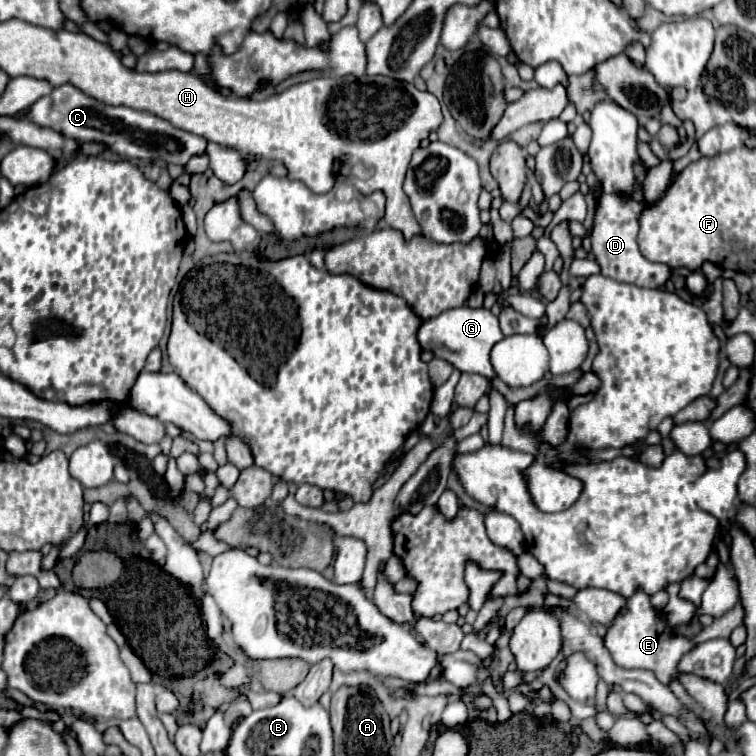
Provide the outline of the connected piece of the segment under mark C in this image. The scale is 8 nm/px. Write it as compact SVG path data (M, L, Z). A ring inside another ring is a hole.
M64 84L54 88L52 94L36 100L26 118L38 126L52 128L66 138L74 138L78 142L102 142L112 152L118 152L126 158L144 158L144 160L164 160L168 164L184 166L194 154L202 154L206 150L206 140L198 134L180 130L172 126L168 120L158 118L148 112L138 112L126 106L110 106L104 104L80 88L72 84Z

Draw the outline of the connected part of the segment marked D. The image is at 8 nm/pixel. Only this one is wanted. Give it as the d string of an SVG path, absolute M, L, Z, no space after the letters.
M604 100L592 110L590 128L590 166L598 178L598 184L602 186L594 212L592 254L602 268L602 274L616 282L628 282L642 288L664 288L664 284L672 278L672 268L668 264L650 262L640 254L638 248L638 220L640 214L648 208L646 202L632 198L632 192L640 186L640 180L634 174L634 166L642 162L638 154L638 120L634 114L626 112L612 100Z

